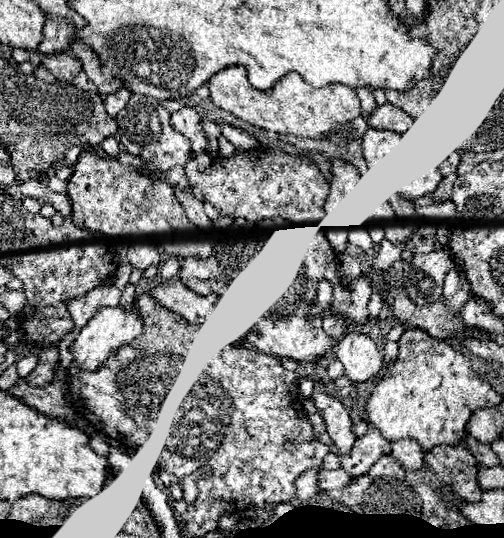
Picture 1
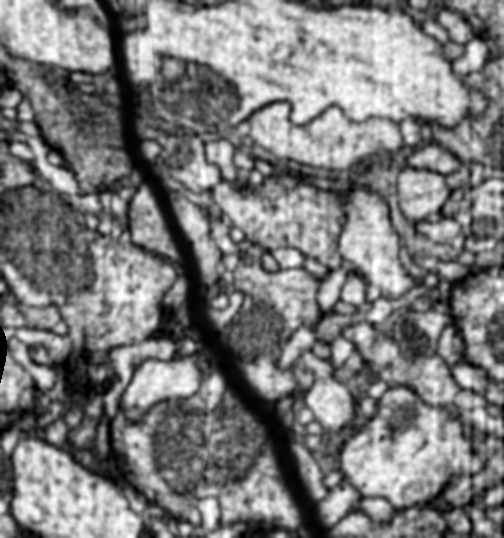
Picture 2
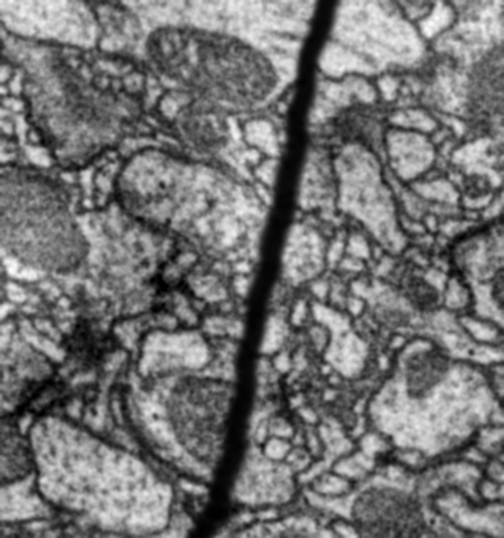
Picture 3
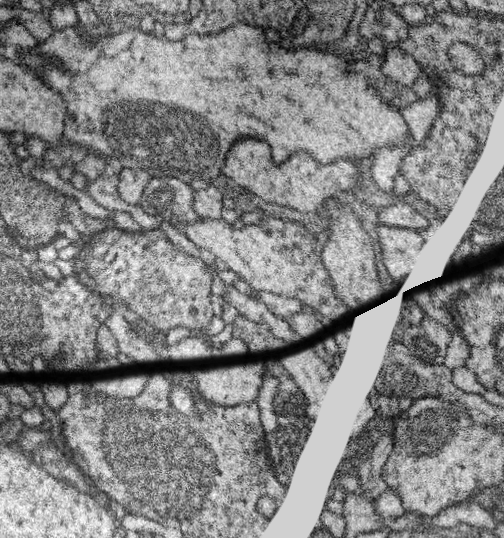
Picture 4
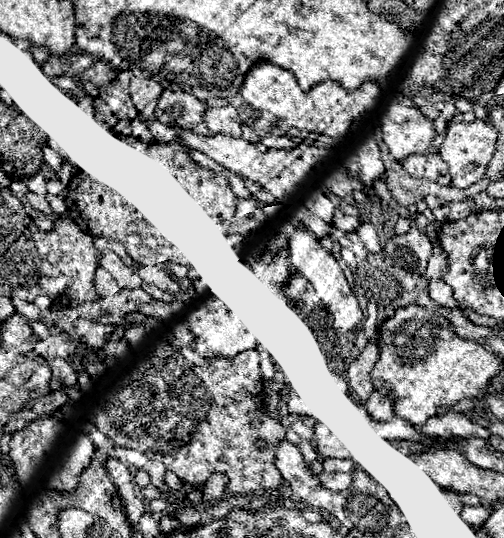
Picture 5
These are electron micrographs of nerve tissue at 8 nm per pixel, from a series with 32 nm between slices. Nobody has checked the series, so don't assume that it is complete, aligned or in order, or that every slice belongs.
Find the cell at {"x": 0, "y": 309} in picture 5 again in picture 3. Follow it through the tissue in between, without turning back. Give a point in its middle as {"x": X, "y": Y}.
{"x": 18, "y": 293}

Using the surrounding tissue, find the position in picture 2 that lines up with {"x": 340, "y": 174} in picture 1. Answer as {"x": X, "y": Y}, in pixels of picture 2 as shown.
{"x": 364, "y": 209}

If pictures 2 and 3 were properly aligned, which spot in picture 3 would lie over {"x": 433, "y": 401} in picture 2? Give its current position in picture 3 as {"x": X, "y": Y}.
{"x": 451, "y": 355}

